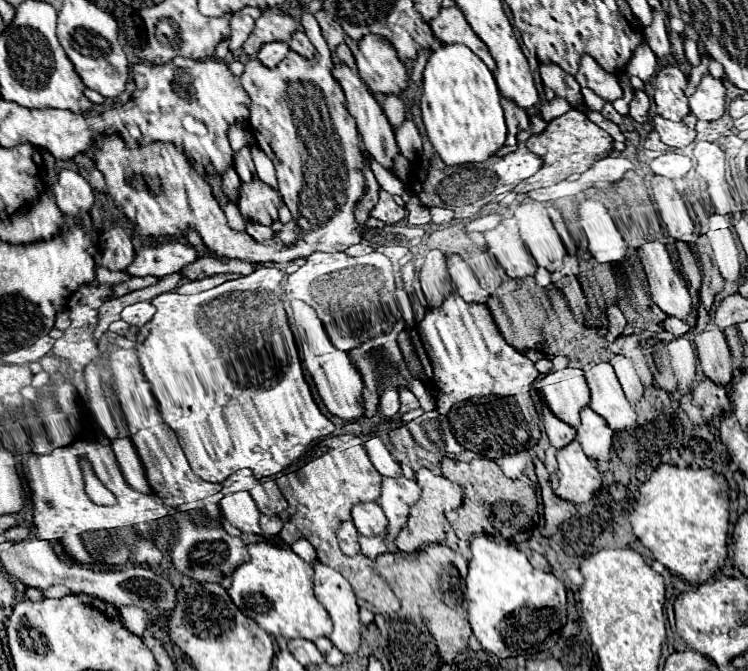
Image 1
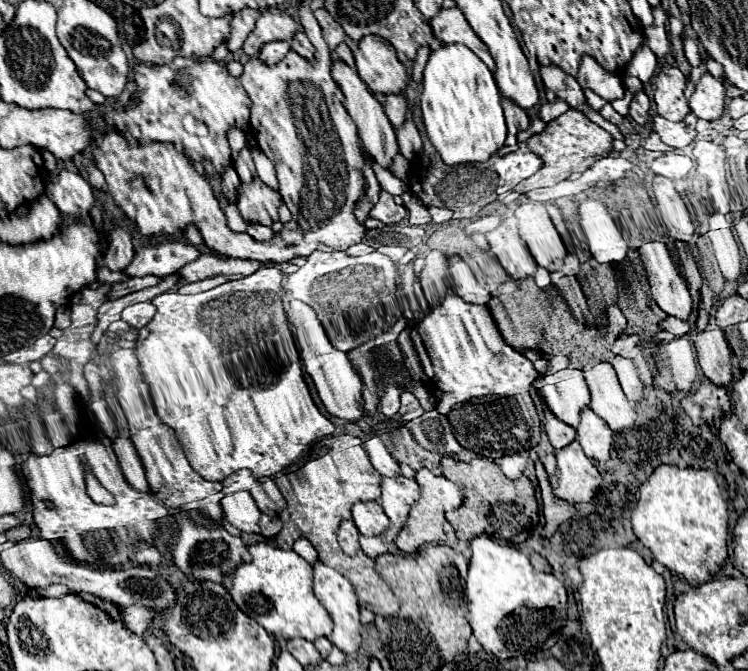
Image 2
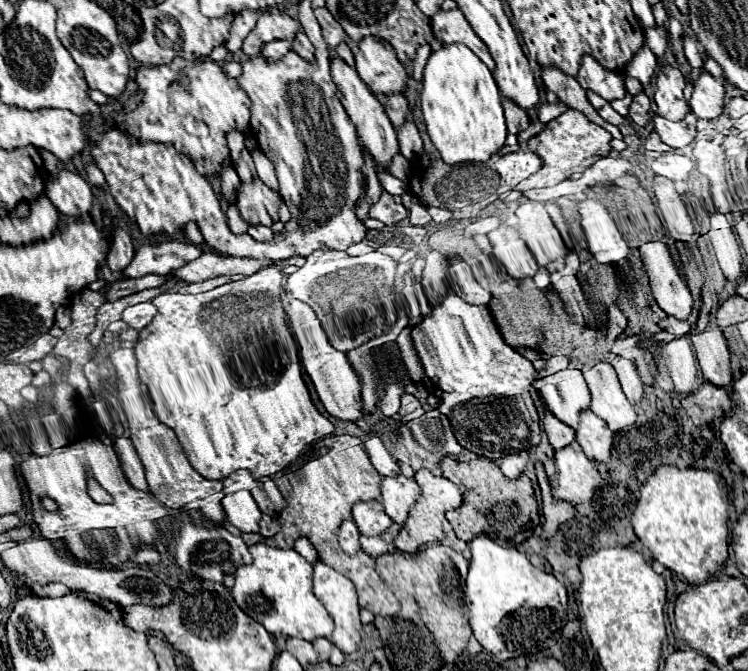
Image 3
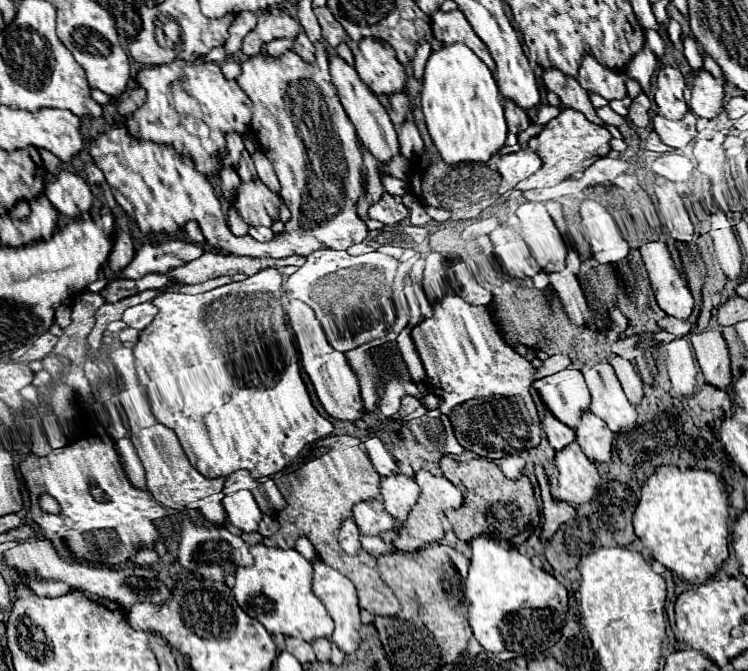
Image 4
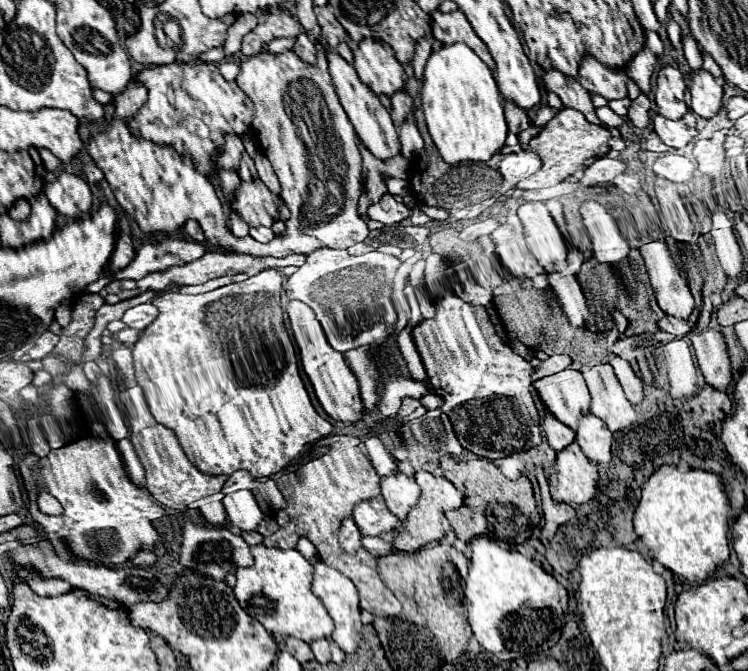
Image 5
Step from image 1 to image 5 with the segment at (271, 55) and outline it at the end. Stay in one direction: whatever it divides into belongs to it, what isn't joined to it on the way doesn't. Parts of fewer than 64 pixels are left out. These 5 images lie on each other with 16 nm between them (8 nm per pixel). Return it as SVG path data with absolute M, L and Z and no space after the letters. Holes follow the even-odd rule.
M276 38L276 40L272 40L268 44L268 50L274 52L274 54L280 54L280 52L292 50L292 46L294 46L294 40L292 38Z

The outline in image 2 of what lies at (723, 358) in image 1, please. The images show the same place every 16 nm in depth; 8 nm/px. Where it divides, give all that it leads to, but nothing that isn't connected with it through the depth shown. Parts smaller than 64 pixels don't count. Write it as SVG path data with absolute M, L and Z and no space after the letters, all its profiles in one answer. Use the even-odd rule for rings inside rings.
M714 328L692 336L700 368L704 378L716 386L728 386L732 382L730 370L730 348L724 338L724 332Z

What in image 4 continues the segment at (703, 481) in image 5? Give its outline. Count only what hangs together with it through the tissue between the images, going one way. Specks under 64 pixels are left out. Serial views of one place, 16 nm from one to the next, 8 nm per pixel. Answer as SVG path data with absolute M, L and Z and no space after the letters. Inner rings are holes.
M660 466L642 486L640 502L634 510L634 530L642 544L652 552L654 560L690 584L704 584L728 560L728 496L720 476L708 470L678 470L676 466Z

